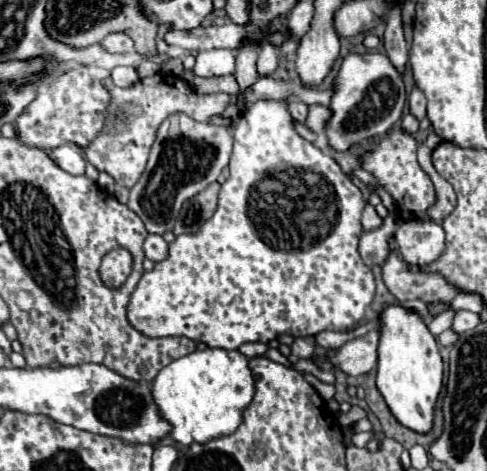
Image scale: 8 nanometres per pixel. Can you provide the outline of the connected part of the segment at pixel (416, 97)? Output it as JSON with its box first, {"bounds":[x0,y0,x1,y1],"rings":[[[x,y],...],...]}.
{"bounds":[408,86,426,120],"rings":[[[418,86],[412,88],[412,94],[410,94],[408,104],[410,104],[410,112],[412,112],[418,120],[422,120],[422,118],[426,116],[426,96],[424,96],[424,92],[422,92]]]}

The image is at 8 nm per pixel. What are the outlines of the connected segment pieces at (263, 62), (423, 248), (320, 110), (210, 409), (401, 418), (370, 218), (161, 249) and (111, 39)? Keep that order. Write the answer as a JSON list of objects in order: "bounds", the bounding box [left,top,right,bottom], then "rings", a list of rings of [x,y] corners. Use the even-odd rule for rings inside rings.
[{"bounds":[257,41,280,76],"rings":[[[262,41],[262,51],[257,60],[257,71],[261,76],[272,74],[280,62],[276,49],[267,41]]]},{"bounds":[394,220,446,266],"rings":[[[432,220],[402,222],[394,236],[398,242],[398,252],[408,264],[414,266],[432,264],[446,250],[444,230]]]},{"bounds":[306,106,332,134],"rings":[[[310,106],[306,126],[308,126],[312,132],[320,134],[320,132],[326,130],[330,118],[332,118],[332,110],[330,110],[328,106]]]},{"bounds":[152,348,256,446],"rings":[[[204,348],[164,366],[154,380],[152,392],[162,410],[162,418],[170,420],[174,426],[170,436],[178,444],[188,446],[192,442],[204,444],[234,432],[256,394],[256,384],[248,358],[242,352]]]},{"bounds":[376,304,444,434],"rings":[[[396,304],[388,306],[380,314],[380,324],[376,386],[390,412],[402,426],[418,434],[428,434],[434,426],[434,406],[444,378],[444,366],[436,340],[418,314],[412,314],[410,310]]]},{"bounds":[362,204,382,232],"rings":[[[366,204],[364,214],[362,214],[362,230],[364,230],[364,232],[370,232],[370,230],[376,230],[376,228],[380,228],[380,226],[382,226],[382,218],[376,214],[374,206]]]},{"bounds":[144,234,168,262],"rings":[[[148,234],[146,236],[146,240],[144,240],[146,258],[150,258],[152,262],[158,262],[158,260],[166,258],[166,252],[168,252],[168,244],[160,234]]]},{"bounds":[100,32,134,54],"rings":[[[116,32],[116,34],[106,36],[100,42],[100,46],[106,52],[110,52],[110,54],[128,54],[128,52],[134,52],[134,42],[126,34],[122,34],[122,32]]]}]

